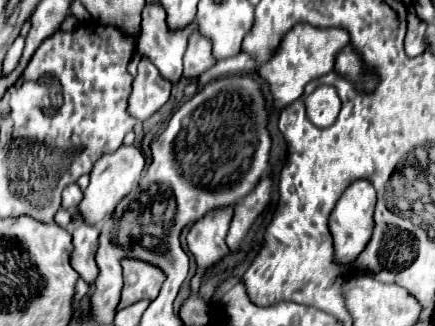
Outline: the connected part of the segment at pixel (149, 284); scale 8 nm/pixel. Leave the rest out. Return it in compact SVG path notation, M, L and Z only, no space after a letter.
M123 260L123 292L117 310L127 308L143 298L156 298L165 274L141 260Z

